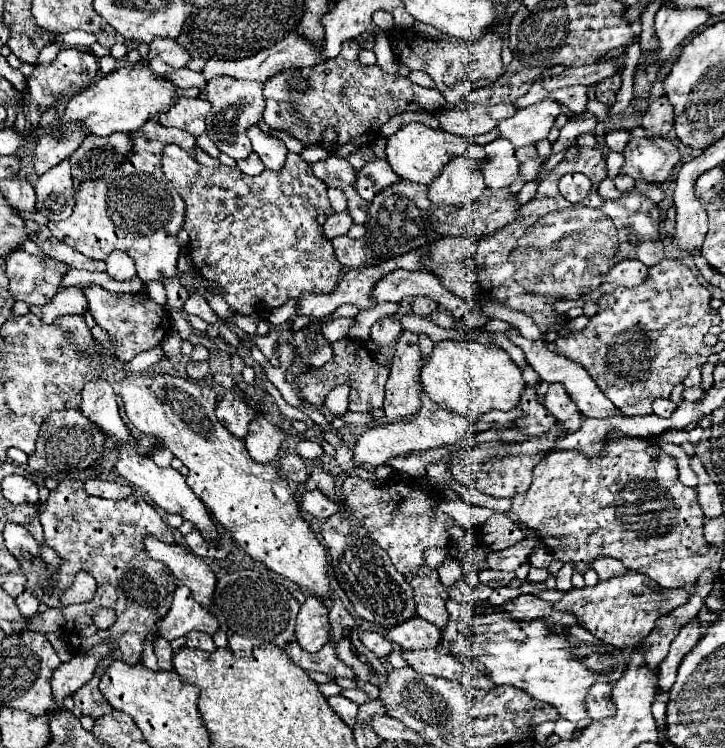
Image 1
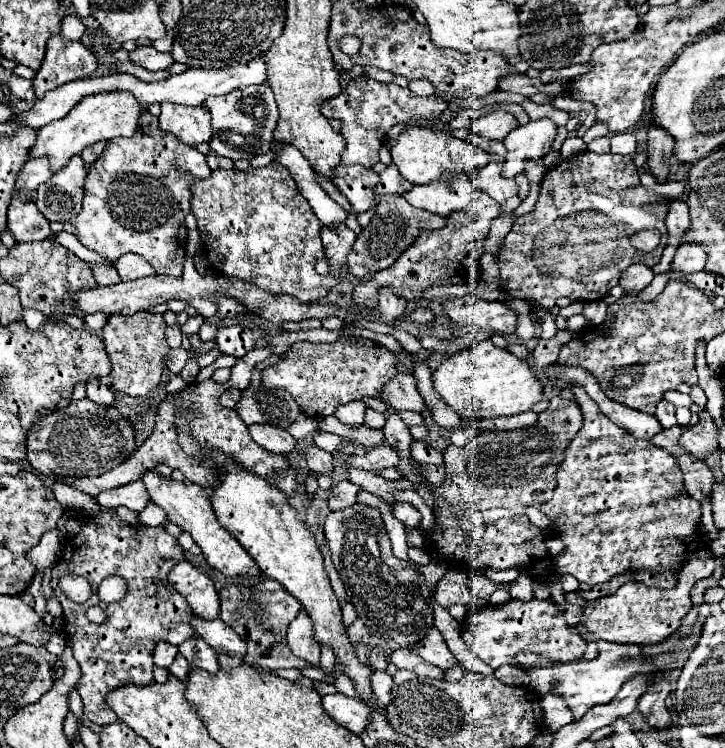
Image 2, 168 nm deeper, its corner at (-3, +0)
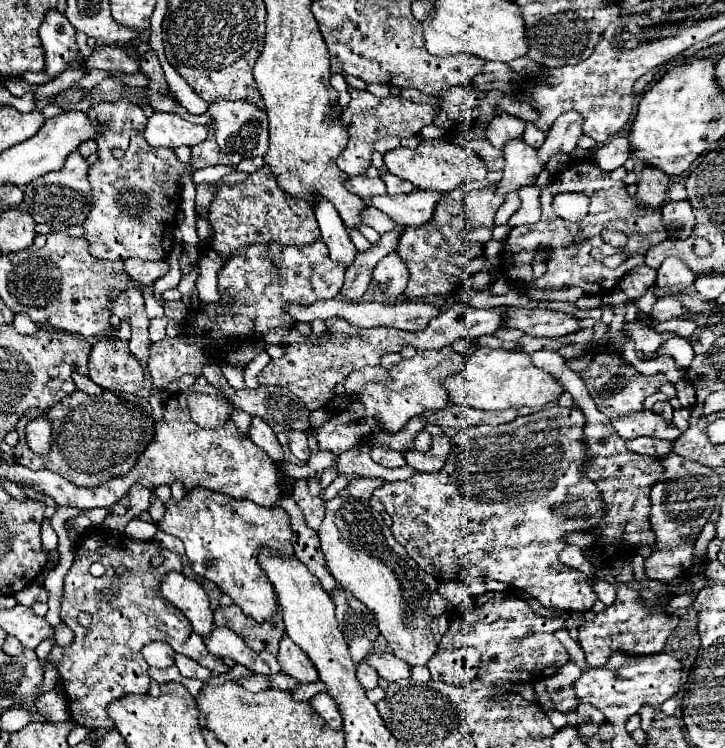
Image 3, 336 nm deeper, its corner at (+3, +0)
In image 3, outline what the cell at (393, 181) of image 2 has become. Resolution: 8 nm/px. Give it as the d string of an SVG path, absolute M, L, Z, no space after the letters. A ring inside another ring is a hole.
M384 173L382 181L386 183L390 195L400 195L400 193L412 193L412 191L416 191L416 187L410 181L402 181L402 179L394 177L392 173Z

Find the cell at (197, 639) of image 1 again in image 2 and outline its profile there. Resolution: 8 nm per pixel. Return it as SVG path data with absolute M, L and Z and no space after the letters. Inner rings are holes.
M194 637L190 641L184 641L180 647L180 655L186 657L186 661L202 671L208 671L210 675L218 673L218 653L214 653L212 649L208 649L208 643L200 637Z

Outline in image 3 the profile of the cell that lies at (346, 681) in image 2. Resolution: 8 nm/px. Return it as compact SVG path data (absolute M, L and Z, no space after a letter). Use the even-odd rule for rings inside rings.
M319 680L311 684L301 684L298 689L294 689L291 693L293 699L296 699L296 701L308 701L315 694L326 691L326 685Z

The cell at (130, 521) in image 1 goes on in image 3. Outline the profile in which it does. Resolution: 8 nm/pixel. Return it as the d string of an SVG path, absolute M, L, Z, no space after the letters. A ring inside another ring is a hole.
M102 529L102 533L92 531L92 535L88 535L88 541L80 541L80 553L76 555L74 565L64 579L66 593L60 611L62 621L74 631L76 637L72 645L64 649L64 659L58 665L62 685L66 689L66 695L70 697L68 709L76 723L88 727L90 731L112 729L106 705L126 693L148 693L148 663L144 661L140 651L150 641L164 641L174 651L198 661L202 667L208 667L210 671L216 669L218 673L228 673L228 667L224 667L222 659L206 651L202 639L194 633L194 629L190 629L190 621L184 617L184 613L176 613L174 605L164 601L164 597L160 595L162 577L168 571L180 569L180 555L162 549L156 541L134 541L108 529ZM138 547L142 557L138 557ZM158 553L166 557L166 563L152 567L150 557ZM92 563L102 563L106 567L106 573L102 577L90 575L88 567ZM116 567L132 567L132 571L116 577ZM106 587L118 587L120 591L110 601L100 601L100 597L96 597L96 591ZM80 612L92 615L88 629L82 627L76 619Z

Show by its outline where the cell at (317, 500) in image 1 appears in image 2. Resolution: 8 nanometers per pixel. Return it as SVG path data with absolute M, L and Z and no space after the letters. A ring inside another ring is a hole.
M340 481L338 485L334 485L334 493L330 495L328 499L328 505L332 511L338 511L338 509L344 509L344 507L350 507L356 503L356 495L362 491L362 487L350 483L350 481Z

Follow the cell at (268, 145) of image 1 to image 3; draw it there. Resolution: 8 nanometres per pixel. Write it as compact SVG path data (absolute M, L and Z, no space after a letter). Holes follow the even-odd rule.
M318 195L316 205L314 205L314 215L316 215L320 231L322 231L322 241L330 249L330 257L334 261L342 261L344 265L350 265L350 261L354 261L356 247L350 241L350 237L344 229L344 223L342 223L338 211L334 209L334 205Z

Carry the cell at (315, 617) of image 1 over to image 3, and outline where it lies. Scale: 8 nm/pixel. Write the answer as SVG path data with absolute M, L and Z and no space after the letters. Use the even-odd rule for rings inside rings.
M286 633L280 641L278 663L282 665L282 673L288 673L288 675L296 677L302 683L318 681L316 667L310 663L308 655L298 645L294 645L294 641L290 641L290 637L286 637Z

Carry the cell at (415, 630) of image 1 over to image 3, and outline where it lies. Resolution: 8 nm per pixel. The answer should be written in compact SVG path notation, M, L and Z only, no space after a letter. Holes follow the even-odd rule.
M462 647L454 651L438 649L428 661L428 669L434 681L474 679L478 663L480 663L480 657L474 647Z

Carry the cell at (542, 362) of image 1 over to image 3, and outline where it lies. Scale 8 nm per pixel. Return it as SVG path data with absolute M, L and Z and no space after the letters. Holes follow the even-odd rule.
M646 409L624 415L624 417L612 417L610 423L618 431L618 435L624 439L636 439L646 435L646 437L676 441L680 437L680 431L672 423L664 421L658 413L652 413Z

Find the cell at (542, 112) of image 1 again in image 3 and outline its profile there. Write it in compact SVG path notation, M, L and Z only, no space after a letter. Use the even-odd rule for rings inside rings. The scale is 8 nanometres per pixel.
M516 137L512 141L508 141L504 145L504 159L506 159L506 167L504 167L504 175L502 181L498 183L496 191L498 193L508 193L508 191L516 191L524 185L534 185L538 173L544 169L542 161L538 159L538 149L528 145L522 137Z

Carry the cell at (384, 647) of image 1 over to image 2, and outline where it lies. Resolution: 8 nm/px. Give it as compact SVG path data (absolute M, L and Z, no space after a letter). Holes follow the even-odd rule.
M374 647L370 651L370 657L368 657L368 663L374 671L386 671L388 667L388 657L386 657L386 651L382 647Z

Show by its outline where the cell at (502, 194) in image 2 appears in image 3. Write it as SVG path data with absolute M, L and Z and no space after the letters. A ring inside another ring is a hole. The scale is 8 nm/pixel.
M490 185L486 189L470 191L464 199L468 227L476 229L476 227L482 227L482 225L490 225L502 203L504 203L504 197L496 193L494 185Z

